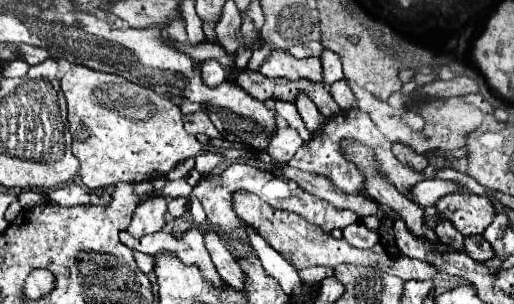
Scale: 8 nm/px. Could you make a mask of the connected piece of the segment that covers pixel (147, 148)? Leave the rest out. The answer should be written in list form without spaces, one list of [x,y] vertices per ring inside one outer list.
[[[73,65],[61,79],[61,89],[69,109],[69,131],[73,135],[73,155],[79,159],[79,179],[89,189],[107,189],[119,181],[153,181],[165,177],[177,163],[207,151],[219,151],[199,143],[183,129],[183,113],[175,103],[157,95],[151,87],[127,81],[115,73],[99,73],[85,65]]]

